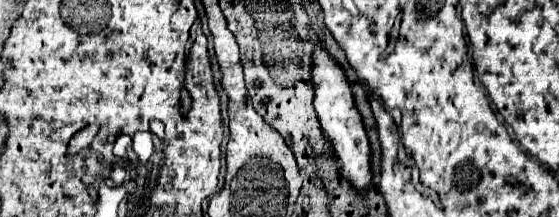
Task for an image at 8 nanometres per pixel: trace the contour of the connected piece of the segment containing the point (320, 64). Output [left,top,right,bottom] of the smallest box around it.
[312,43,372,193]

